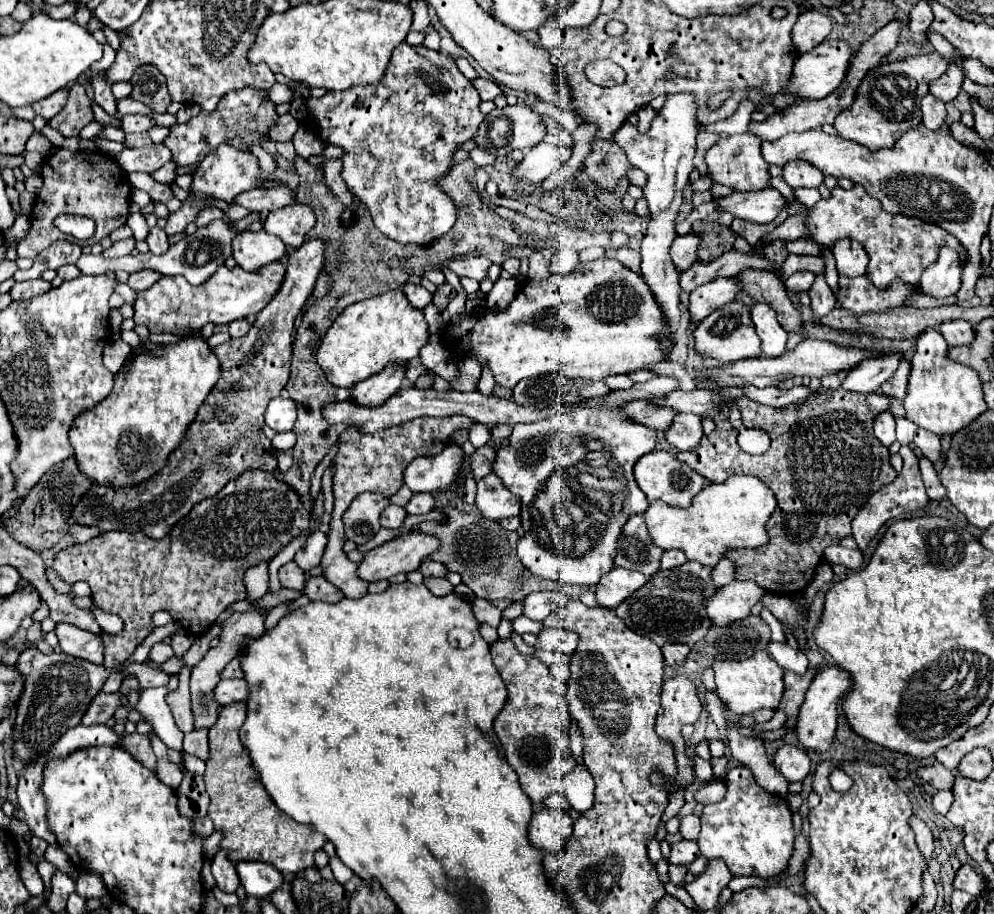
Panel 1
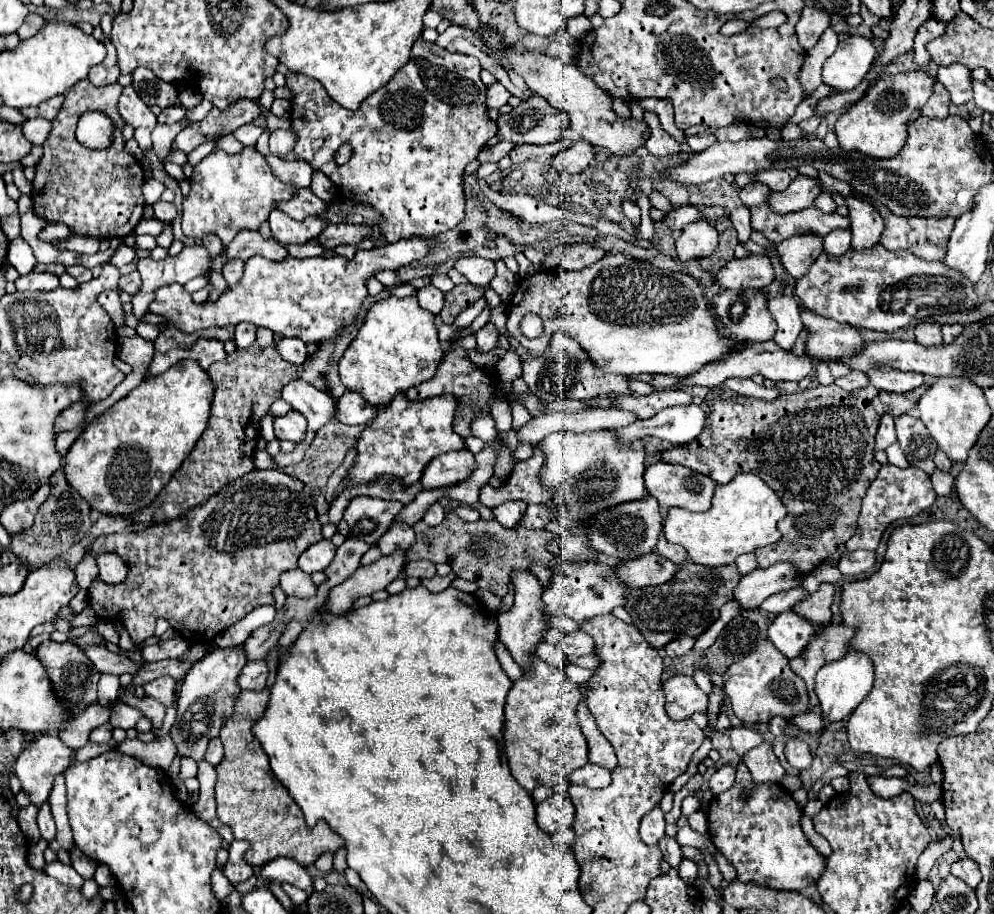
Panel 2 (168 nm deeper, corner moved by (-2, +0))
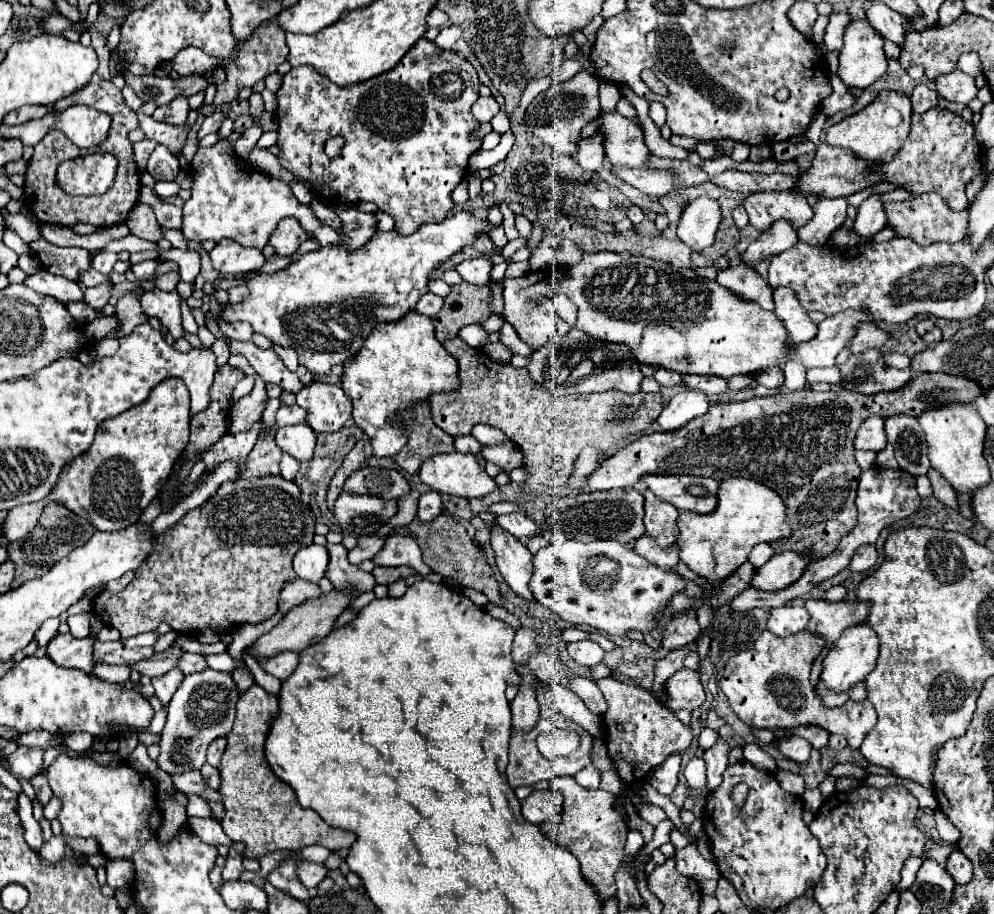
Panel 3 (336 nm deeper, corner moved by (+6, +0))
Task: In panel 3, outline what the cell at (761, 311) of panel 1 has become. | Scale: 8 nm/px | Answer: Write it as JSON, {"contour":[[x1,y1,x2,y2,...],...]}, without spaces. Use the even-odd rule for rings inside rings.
{"contour":[[777,288,773,292,775,298,775,314,785,322,789,336,795,344,809,342,817,334,817,324,803,310,797,294,791,288]]}

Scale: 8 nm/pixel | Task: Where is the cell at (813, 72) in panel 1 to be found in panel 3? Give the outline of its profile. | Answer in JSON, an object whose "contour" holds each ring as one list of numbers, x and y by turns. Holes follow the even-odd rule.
{"contour":[[867,18,853,20,845,28,845,46,839,54,839,78,851,88,869,88,887,70,881,34]]}

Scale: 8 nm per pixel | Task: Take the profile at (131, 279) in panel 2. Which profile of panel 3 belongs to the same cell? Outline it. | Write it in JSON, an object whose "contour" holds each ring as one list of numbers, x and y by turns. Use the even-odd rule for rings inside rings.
{"contour":[[105,284,105,286,95,286,95,288,87,288,85,290,85,298,83,302,101,310,107,302,109,302,109,292,111,292,111,284]]}

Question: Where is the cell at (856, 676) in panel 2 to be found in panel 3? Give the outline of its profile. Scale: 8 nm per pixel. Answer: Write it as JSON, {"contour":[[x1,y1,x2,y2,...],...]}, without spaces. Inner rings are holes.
{"contour":[[867,622,849,626,843,630,841,638,829,652,829,656,823,660,823,670,821,670,821,680,827,684,829,690,833,692,847,692,853,684,865,680,865,676,875,668,875,660,879,656,879,636]]}

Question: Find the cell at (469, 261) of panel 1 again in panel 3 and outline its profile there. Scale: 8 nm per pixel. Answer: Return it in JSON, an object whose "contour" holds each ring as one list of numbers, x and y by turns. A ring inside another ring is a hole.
{"contour":[[469,258,457,264,457,272,461,274,461,278,469,284,475,286,483,286,489,282,489,272,493,268,491,258]]}

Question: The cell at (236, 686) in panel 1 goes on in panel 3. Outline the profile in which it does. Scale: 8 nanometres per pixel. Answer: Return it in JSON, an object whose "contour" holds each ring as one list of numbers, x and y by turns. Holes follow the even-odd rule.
{"contour":[[283,652,283,654,277,654,277,658,269,658,269,662,265,662,265,668,269,674,281,678,281,680,287,680,293,670,297,668,297,662,299,662,299,654,297,652]]}

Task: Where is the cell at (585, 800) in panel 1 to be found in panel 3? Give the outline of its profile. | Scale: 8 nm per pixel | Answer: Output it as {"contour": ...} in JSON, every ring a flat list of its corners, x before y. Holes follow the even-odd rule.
{"contour":[[589,764,585,770,577,772,575,778,583,788,599,788,599,782,601,782,601,774,599,774,597,766,593,766,593,764]]}

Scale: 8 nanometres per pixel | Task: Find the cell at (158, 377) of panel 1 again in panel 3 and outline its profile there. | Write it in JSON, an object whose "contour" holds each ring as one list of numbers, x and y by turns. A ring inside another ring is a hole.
{"contour":[[169,378,153,390,153,398,117,418,101,424,93,446,61,474,61,482,41,502,17,506,1,524,9,542,27,536,39,522,47,504,57,502,87,518,97,530,123,530,139,520,143,510,167,482,177,458,189,442,189,392,183,382]]}

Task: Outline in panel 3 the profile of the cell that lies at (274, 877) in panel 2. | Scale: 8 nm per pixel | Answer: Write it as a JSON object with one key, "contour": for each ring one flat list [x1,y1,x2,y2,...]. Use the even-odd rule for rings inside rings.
{"contour":[[299,862,299,878,301,882,313,890,321,880,325,880,329,876,329,870,325,868,325,864,309,864,309,862]]}

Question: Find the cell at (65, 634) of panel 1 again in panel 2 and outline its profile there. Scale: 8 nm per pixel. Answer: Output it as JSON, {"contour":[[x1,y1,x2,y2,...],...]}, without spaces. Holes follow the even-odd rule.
{"contour":[[87,644,87,646,81,646,81,650,87,654,87,658,95,664,95,668,101,672,101,674,133,674,135,670,139,670,137,664,133,664,131,660,127,660,125,656,119,656,115,652,109,652,105,646,99,646,99,644]]}

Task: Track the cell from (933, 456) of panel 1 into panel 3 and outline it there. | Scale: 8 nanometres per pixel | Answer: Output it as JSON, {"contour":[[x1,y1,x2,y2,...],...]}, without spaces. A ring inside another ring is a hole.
{"contour":[[933,468,929,470,929,480,931,480,931,488,933,488,933,496,941,502,941,504,945,504,945,506,949,506,949,508,953,508,953,510,957,510,959,512,959,502,957,502,957,492,949,486,949,482,941,476,941,474,937,474]]}

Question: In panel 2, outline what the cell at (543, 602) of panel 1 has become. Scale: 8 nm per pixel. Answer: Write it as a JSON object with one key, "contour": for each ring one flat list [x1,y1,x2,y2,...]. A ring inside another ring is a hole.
{"contour":[[565,562,567,574,561,572,561,564,553,574,553,584,543,592,543,612,549,616,569,616,575,622,589,620,593,616,611,614,615,606,625,604,627,590,619,586,613,568,605,568,601,562]]}

